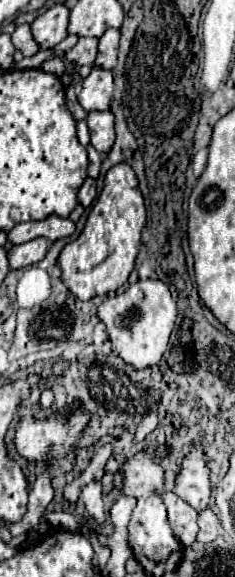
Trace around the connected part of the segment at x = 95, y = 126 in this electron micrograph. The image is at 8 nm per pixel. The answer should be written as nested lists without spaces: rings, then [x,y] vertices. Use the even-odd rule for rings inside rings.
[[[91,111],[85,121],[91,131],[91,145],[99,153],[107,153],[115,143],[113,113],[111,111]]]

